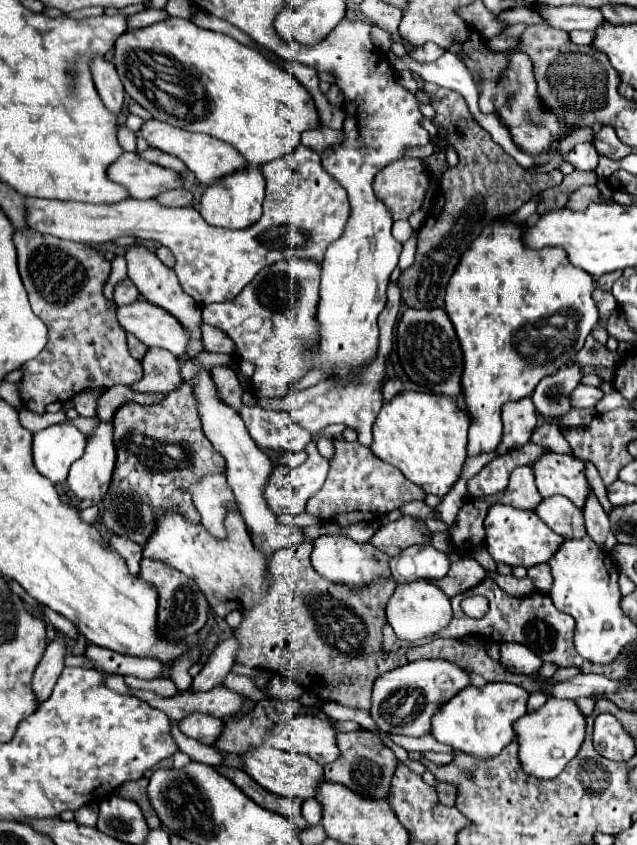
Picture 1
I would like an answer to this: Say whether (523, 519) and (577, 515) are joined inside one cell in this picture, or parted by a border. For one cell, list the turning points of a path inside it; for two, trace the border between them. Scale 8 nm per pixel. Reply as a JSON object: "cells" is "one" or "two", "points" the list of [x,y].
{"cells":"two","points":[[535,511],[535,514],[542,518],[543,522],[551,530],[554,530],[559,536],[563,536],[566,539]]}

